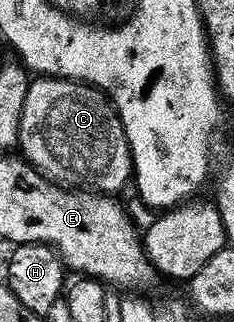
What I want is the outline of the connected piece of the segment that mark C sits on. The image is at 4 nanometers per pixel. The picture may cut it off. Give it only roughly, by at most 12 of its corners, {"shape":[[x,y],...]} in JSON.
{"shape":[[37,75],[18,148],[45,178],[116,194],[133,175],[100,89]]}

